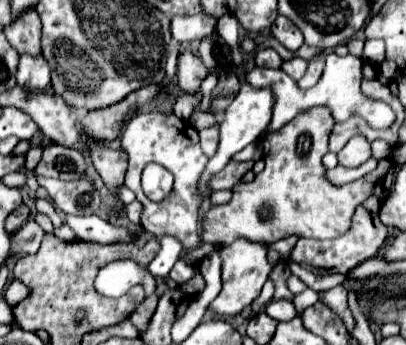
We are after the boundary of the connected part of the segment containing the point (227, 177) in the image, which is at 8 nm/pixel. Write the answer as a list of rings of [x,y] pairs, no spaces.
[[[230,162],[224,170],[220,170],[216,176],[212,176],[210,184],[212,184],[212,192],[216,190],[230,190],[234,184],[238,184],[242,180],[242,176],[252,170],[254,162]]]

